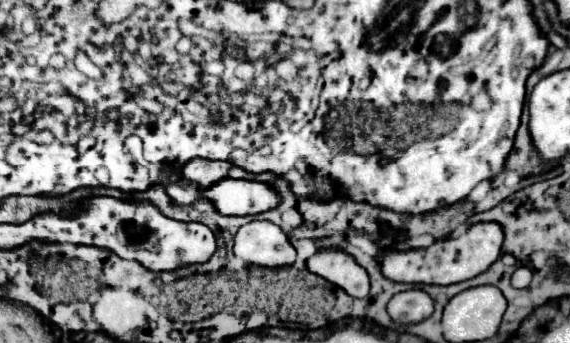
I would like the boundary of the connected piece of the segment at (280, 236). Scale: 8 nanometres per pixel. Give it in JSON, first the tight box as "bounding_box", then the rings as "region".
{"bounding_box":[235,221,296,268],"region":[[[251,221],[240,227],[235,235],[235,256],[242,259],[246,266],[264,266],[264,268],[288,268],[296,262],[296,248],[292,246],[288,234],[272,222]]]}

